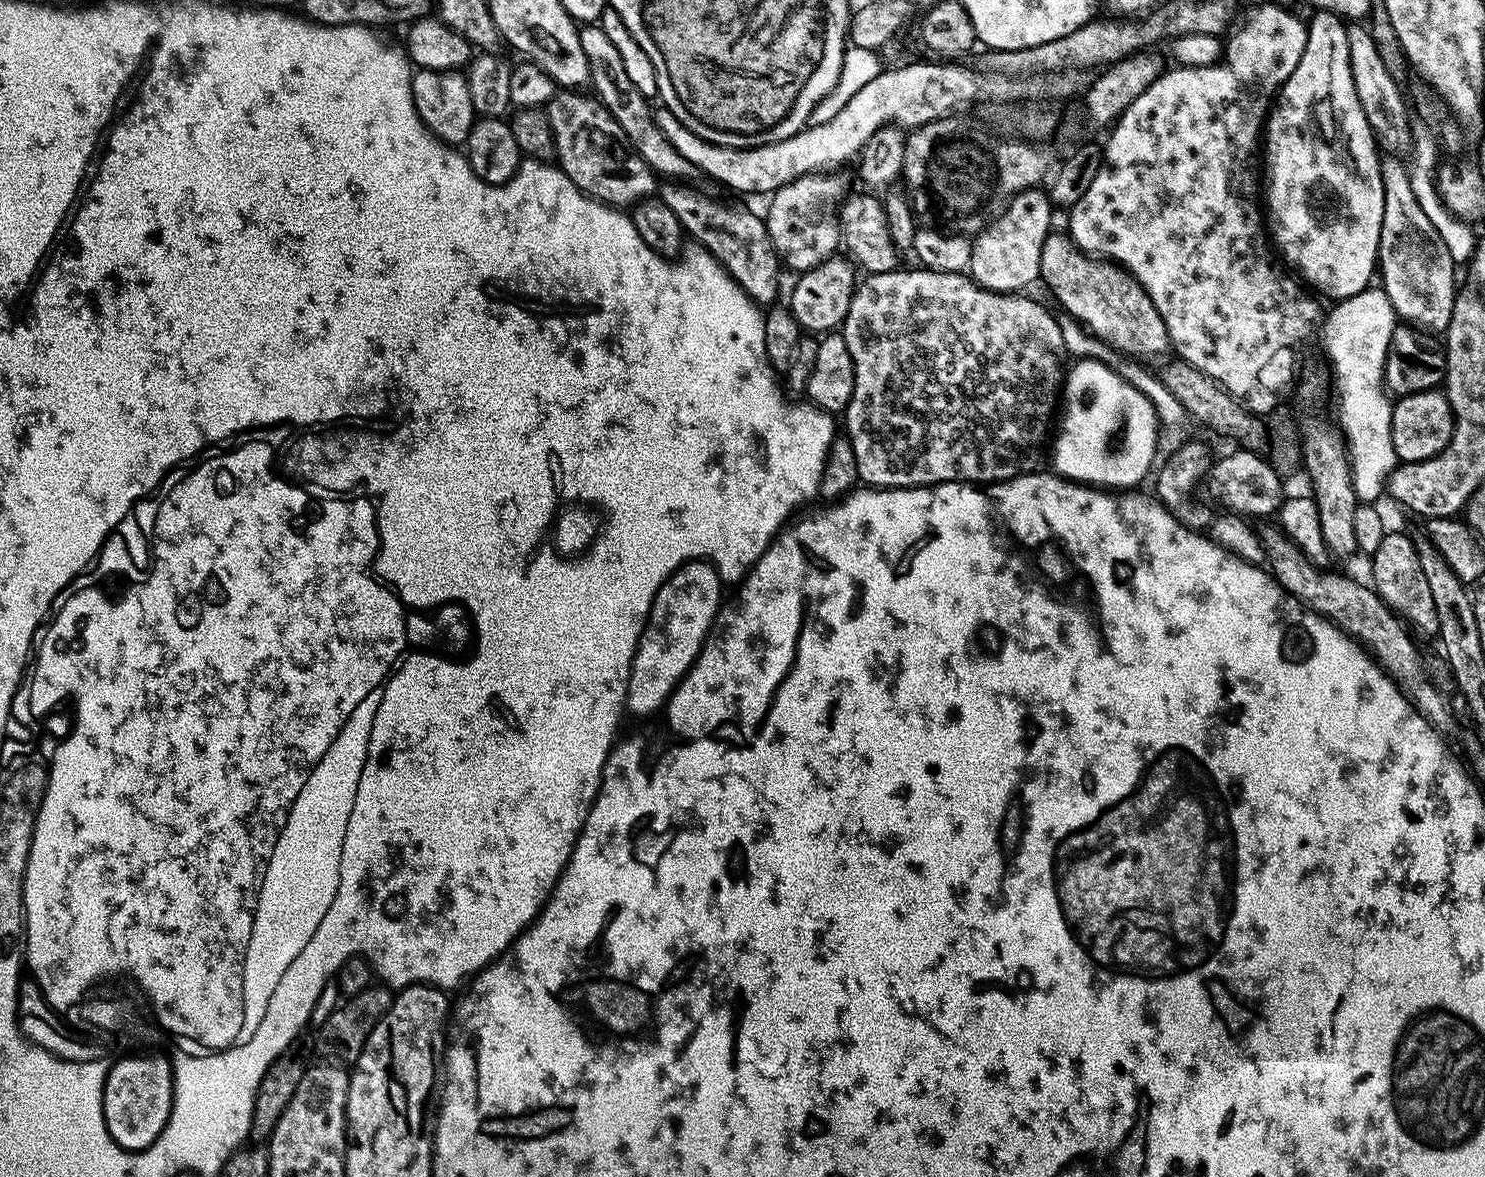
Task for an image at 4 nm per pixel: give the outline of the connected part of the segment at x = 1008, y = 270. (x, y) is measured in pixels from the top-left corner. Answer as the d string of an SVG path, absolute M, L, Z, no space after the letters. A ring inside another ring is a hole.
M1029 190L1008 204L1002 215L987 230L979 233L971 245L967 271L987 292L1020 294L1040 280L1042 246L1053 231L1054 205L1047 191Z

